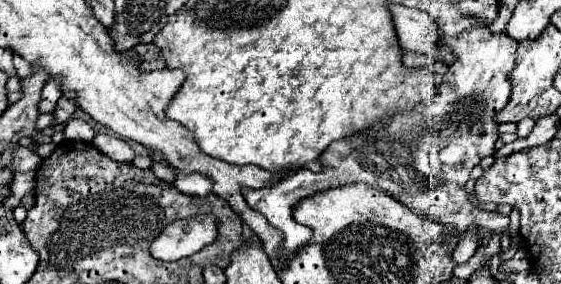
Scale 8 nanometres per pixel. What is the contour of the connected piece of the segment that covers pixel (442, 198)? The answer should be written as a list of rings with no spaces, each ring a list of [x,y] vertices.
[[[485,26],[473,28],[463,32],[457,38],[443,38],[439,42],[440,47],[447,46],[453,50],[453,54],[457,54],[457,60],[449,66],[447,74],[443,76],[441,84],[435,88],[433,100],[431,104],[417,104],[415,110],[407,116],[405,122],[401,122],[395,128],[389,130],[363,130],[347,140],[339,140],[335,144],[329,146],[329,150],[321,156],[323,164],[323,172],[313,174],[311,170],[299,170],[291,176],[285,176],[281,182],[277,182],[275,186],[267,186],[267,188],[259,188],[259,190],[251,190],[251,188],[243,188],[241,194],[245,196],[247,204],[255,210],[261,212],[267,222],[277,228],[279,232],[283,232],[283,242],[277,250],[277,260],[281,262],[281,266],[285,266],[293,254],[297,254],[303,246],[307,246],[307,242],[311,240],[311,228],[297,224],[293,220],[293,210],[295,206],[303,200],[309,198],[317,192],[325,192],[329,188],[335,186],[347,186],[347,184],[367,184],[373,188],[379,188],[381,192],[389,194],[391,198],[395,198],[397,202],[401,202],[403,206],[407,206],[409,210],[413,210],[415,214],[421,214],[433,222],[439,224],[453,224],[457,228],[459,236],[465,236],[467,226],[471,224],[479,224],[479,238],[483,238],[485,232],[493,230],[491,234],[503,234],[507,230],[509,218],[497,212],[487,212],[481,206],[477,206],[475,202],[467,200],[465,196],[465,182],[469,180],[469,172],[485,158],[485,156],[493,156],[495,154],[495,140],[497,136],[497,124],[493,122],[493,114],[497,114],[507,98],[509,98],[509,90],[511,84],[507,80],[507,72],[513,68],[515,64],[515,50],[517,50],[517,42],[505,34],[497,34],[493,36]]]

